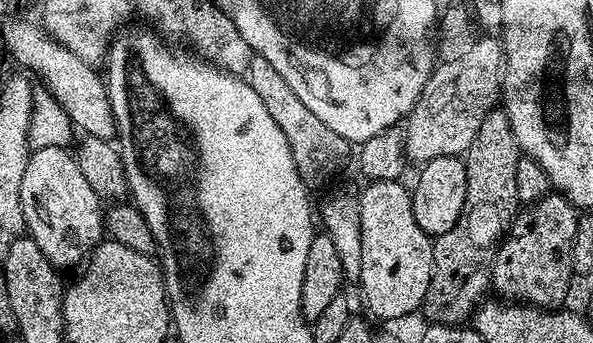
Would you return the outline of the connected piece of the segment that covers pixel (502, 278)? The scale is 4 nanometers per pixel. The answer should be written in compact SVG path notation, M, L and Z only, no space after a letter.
M549 191L521 208L513 216L506 230L507 236L501 240L492 261L491 288L497 289L501 298L512 303L534 305L549 311L559 310L574 280L572 248L577 220L576 206L555 191Z

